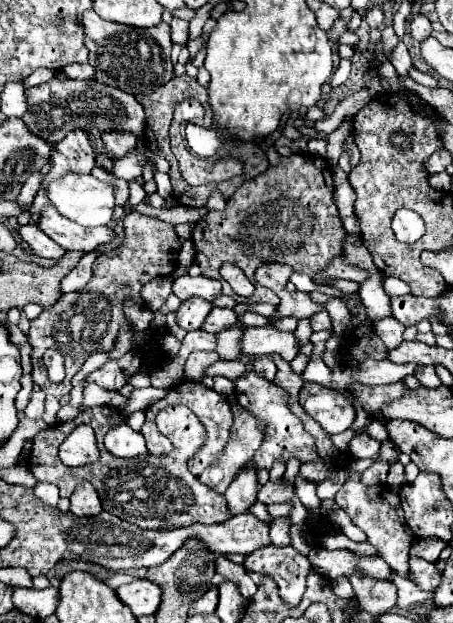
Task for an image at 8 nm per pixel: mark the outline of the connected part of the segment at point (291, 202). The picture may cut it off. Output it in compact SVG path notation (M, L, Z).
M290 155L282 157L278 165L270 165L266 173L260 173L258 177L252 177L246 181L228 201L224 211L210 211L204 219L200 219L194 225L192 241L196 251L196 263L202 269L202 275L218 279L218 267L222 263L234 263L238 265L244 275L254 283L254 295L250 297L252 303L270 303L278 305L278 295L262 285L256 283L254 271L262 263L282 263L290 265L296 273L306 273L314 277L318 271L322 271L336 255L342 255L342 241L346 237L346 231L342 227L342 221L338 217L338 209L332 199L334 185L332 185L332 171L330 165L316 155Z

